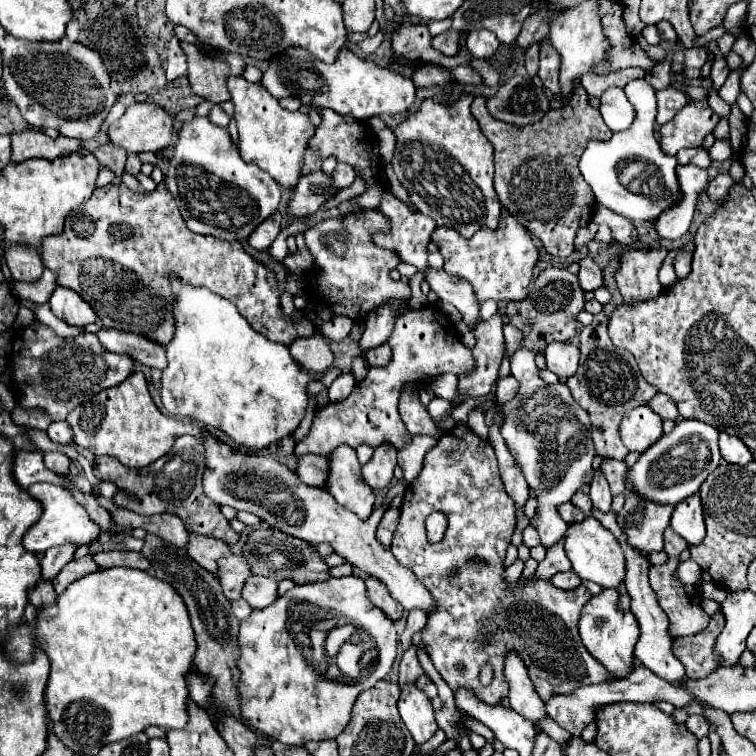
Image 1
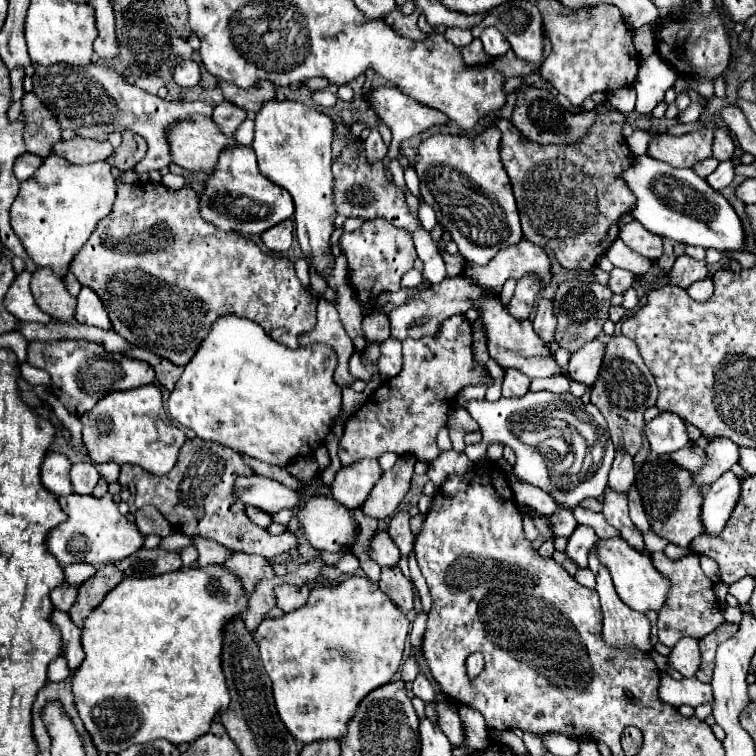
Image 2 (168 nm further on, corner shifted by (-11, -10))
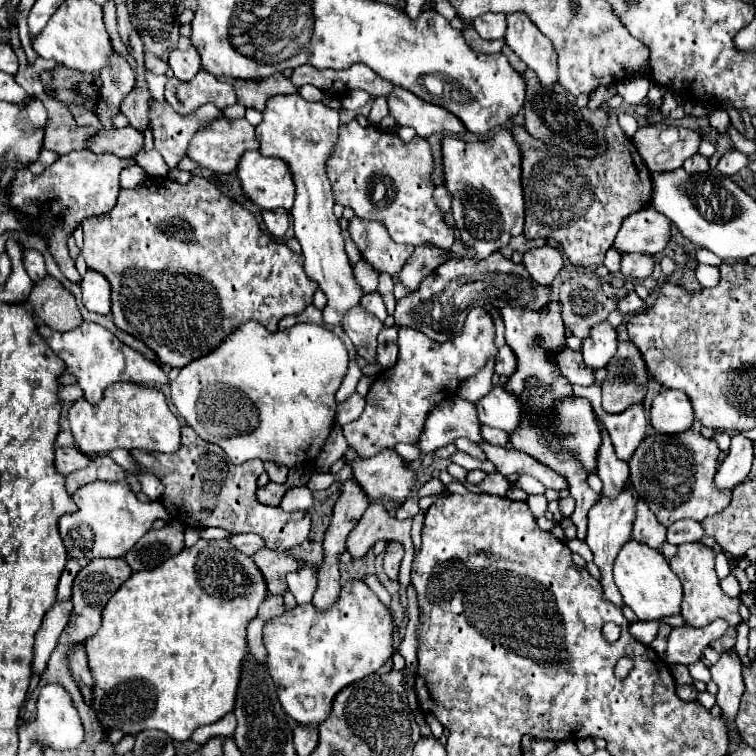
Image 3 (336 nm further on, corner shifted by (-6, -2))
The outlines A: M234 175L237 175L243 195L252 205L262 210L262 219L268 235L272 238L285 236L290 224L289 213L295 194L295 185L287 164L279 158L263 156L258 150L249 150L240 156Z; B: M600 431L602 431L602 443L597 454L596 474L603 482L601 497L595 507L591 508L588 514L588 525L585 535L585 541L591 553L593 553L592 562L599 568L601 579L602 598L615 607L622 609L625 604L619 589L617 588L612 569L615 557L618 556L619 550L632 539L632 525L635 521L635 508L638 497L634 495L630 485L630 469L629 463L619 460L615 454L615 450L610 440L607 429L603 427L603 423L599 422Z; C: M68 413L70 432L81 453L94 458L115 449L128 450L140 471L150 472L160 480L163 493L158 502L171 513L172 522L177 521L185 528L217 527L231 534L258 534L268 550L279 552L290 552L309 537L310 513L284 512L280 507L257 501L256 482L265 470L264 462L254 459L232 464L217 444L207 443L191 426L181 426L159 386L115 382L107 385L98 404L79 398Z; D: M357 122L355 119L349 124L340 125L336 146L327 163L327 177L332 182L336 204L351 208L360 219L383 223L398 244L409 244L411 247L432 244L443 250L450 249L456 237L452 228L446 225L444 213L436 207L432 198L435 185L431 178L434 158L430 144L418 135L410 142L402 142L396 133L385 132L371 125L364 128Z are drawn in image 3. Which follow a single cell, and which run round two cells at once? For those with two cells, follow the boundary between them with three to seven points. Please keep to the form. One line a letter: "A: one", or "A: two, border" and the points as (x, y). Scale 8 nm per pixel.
A: two, border (262, 211), (276, 207), (284, 207), (289, 211)
B: two, border (630, 487), (624, 488), (612, 499), (601, 496)
C: two, border (182, 427), (179, 447), (173, 452), (145, 451), (138, 448), (130, 451)
D: one

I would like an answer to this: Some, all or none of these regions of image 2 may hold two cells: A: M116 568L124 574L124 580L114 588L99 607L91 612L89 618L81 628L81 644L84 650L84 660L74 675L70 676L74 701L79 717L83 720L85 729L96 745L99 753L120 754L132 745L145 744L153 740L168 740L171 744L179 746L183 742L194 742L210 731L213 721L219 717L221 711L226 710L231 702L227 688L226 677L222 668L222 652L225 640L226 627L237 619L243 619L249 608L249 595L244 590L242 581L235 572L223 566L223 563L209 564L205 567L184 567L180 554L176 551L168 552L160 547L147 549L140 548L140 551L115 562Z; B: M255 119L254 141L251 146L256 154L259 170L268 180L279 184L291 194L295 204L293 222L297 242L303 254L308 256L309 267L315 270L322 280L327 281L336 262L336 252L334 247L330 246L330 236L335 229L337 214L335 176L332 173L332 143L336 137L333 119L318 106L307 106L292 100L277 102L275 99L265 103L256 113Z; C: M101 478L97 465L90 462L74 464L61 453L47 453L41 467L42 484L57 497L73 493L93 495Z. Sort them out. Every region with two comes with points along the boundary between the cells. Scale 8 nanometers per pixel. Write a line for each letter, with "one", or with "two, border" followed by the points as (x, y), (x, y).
A: two, border (183, 568), (148, 577), (125, 577)
B: one
C: two, border (73, 463), (69, 471), (70, 485), (73, 492)

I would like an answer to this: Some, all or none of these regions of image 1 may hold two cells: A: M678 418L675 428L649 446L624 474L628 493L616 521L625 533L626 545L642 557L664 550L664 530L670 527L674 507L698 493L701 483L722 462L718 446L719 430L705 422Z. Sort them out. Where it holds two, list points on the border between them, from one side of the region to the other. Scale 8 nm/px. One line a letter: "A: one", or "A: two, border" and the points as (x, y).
A: two, border (629, 492), (636, 493), (655, 504), (671, 505), (673, 507)

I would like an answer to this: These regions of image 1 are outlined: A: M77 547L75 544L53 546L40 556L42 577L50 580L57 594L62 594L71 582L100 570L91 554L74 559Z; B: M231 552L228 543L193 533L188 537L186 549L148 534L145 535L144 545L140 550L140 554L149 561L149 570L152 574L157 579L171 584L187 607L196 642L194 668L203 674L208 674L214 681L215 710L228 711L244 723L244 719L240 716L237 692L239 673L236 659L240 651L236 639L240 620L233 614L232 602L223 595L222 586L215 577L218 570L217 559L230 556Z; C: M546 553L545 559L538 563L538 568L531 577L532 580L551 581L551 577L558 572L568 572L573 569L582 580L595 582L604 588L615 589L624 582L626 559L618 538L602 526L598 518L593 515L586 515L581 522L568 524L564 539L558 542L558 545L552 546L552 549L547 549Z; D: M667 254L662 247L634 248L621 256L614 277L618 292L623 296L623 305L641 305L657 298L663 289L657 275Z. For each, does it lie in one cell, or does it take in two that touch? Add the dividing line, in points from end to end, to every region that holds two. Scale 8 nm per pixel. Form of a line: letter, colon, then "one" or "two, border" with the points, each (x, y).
A: two, border (74, 559), (71, 559), (51, 580)
B: two, border (186, 549), (186, 553), (194, 561), (214, 575)
C: two, border (564, 539), (564, 553), (572, 568)
D: one

